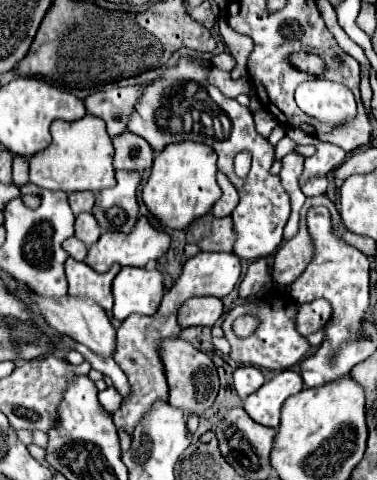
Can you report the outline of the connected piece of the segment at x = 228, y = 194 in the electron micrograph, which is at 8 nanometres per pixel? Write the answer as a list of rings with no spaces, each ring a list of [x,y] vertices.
[[[218,173],[218,185],[220,185],[220,189],[222,189],[222,197],[220,197],[220,201],[212,207],[212,215],[214,215],[214,217],[228,217],[228,215],[234,211],[234,207],[238,205],[238,191],[236,191],[236,187],[228,181],[228,177],[226,177],[224,173]]]

